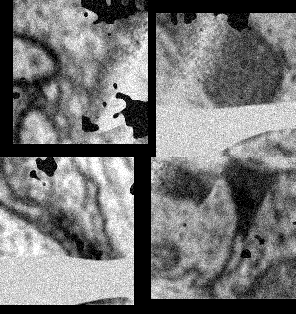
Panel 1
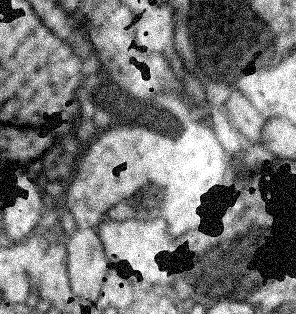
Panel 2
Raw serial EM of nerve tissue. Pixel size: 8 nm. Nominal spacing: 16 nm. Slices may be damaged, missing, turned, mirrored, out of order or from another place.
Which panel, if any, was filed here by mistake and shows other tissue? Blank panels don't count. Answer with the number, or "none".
none

